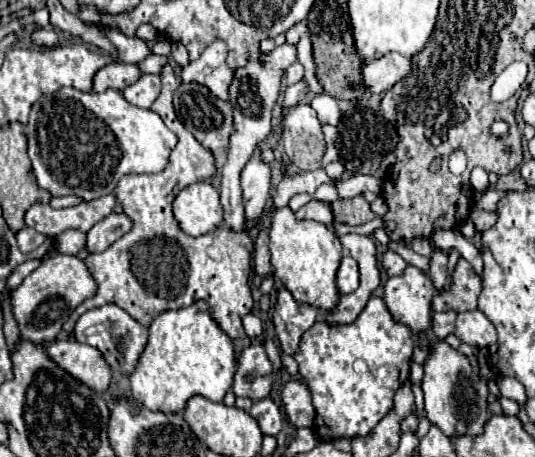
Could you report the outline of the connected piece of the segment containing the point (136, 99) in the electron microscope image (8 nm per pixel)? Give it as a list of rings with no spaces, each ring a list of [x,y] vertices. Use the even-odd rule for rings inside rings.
[[[142,74],[140,80],[130,84],[122,94],[130,104],[150,108],[160,94],[160,74]]]

